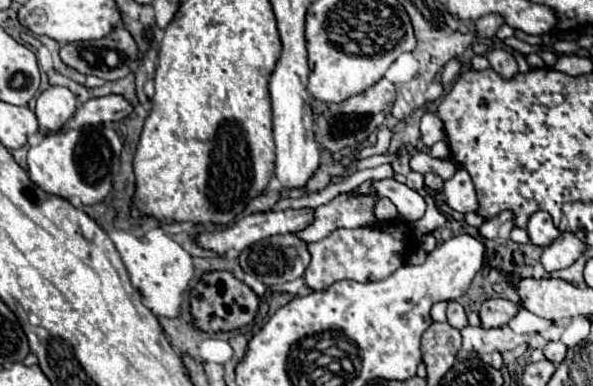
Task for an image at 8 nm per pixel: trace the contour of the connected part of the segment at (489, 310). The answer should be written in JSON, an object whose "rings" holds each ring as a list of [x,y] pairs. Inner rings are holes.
{"rings":[[[492,298],[486,300],[480,308],[480,320],[482,320],[482,328],[498,328],[510,322],[510,318],[514,318],[518,312],[516,304],[506,300],[506,298]]]}

